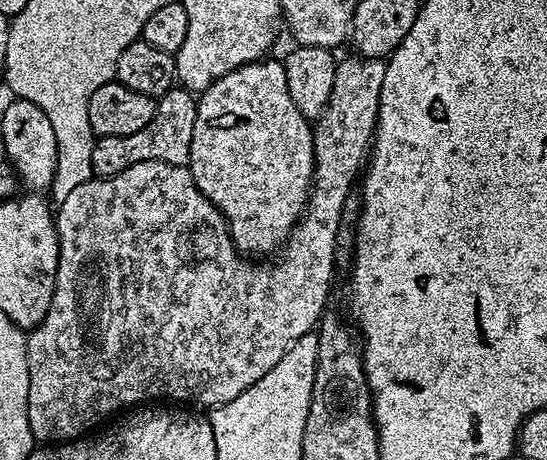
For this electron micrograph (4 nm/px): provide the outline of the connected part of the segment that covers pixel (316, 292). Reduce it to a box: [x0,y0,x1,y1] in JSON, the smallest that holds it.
[27,54,386,442]

